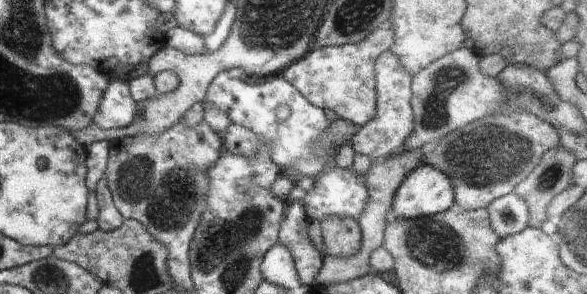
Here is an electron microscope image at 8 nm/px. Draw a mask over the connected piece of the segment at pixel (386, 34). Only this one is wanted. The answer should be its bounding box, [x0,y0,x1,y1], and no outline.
[282,25,395,127]

